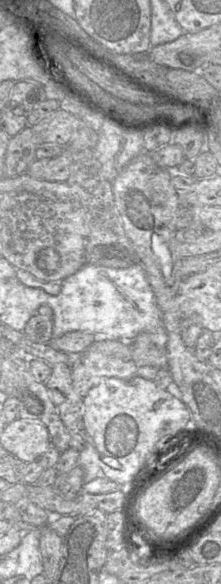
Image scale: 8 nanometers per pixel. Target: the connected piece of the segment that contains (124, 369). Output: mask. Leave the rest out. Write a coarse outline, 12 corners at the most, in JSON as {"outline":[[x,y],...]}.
{"outline":[[98,340],[72,355],[73,388],[83,398],[104,378],[137,369],[129,342]]}

